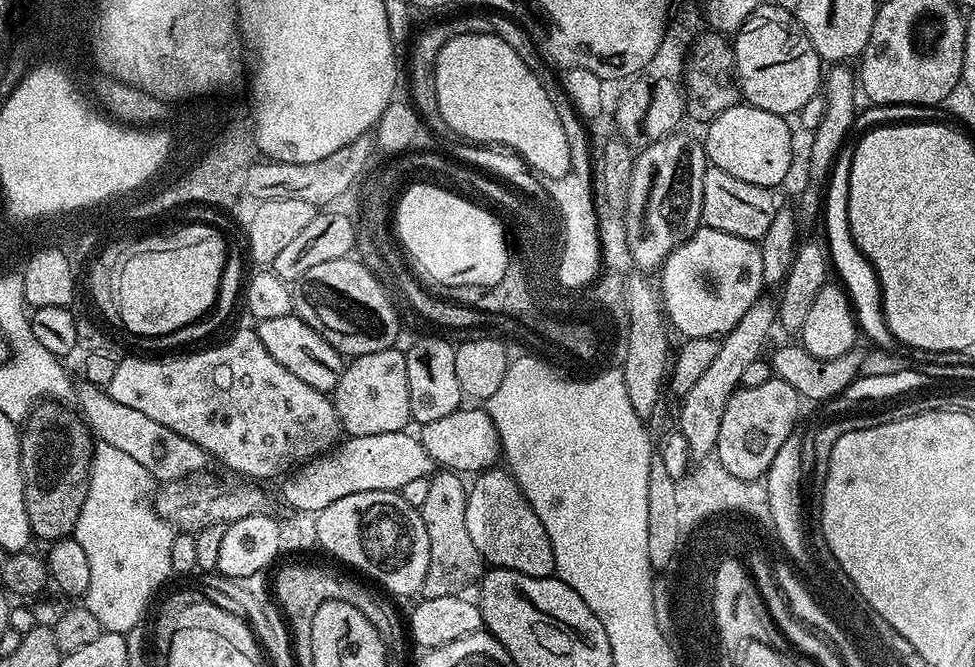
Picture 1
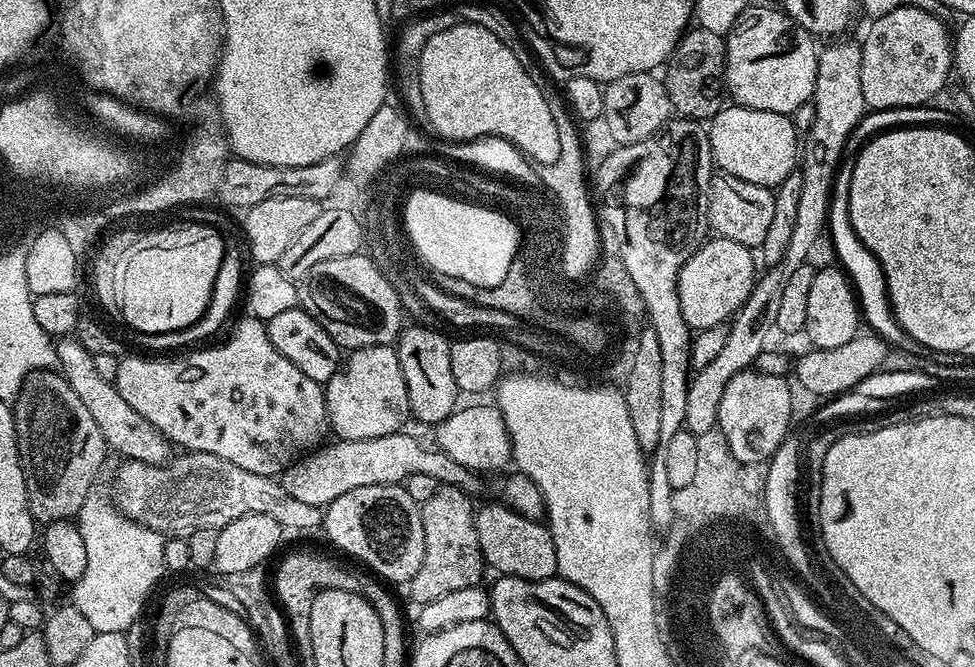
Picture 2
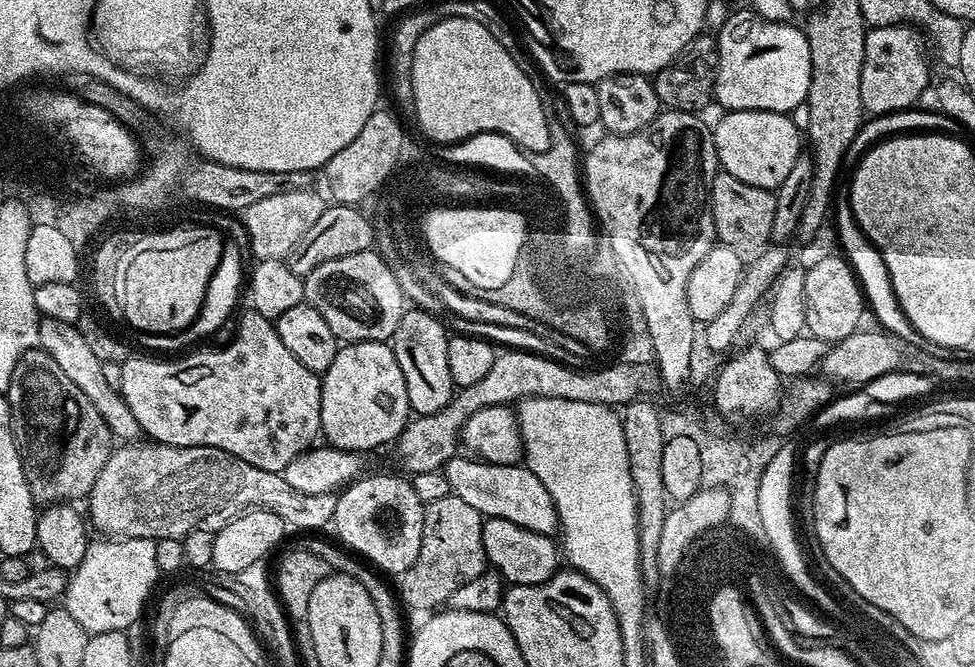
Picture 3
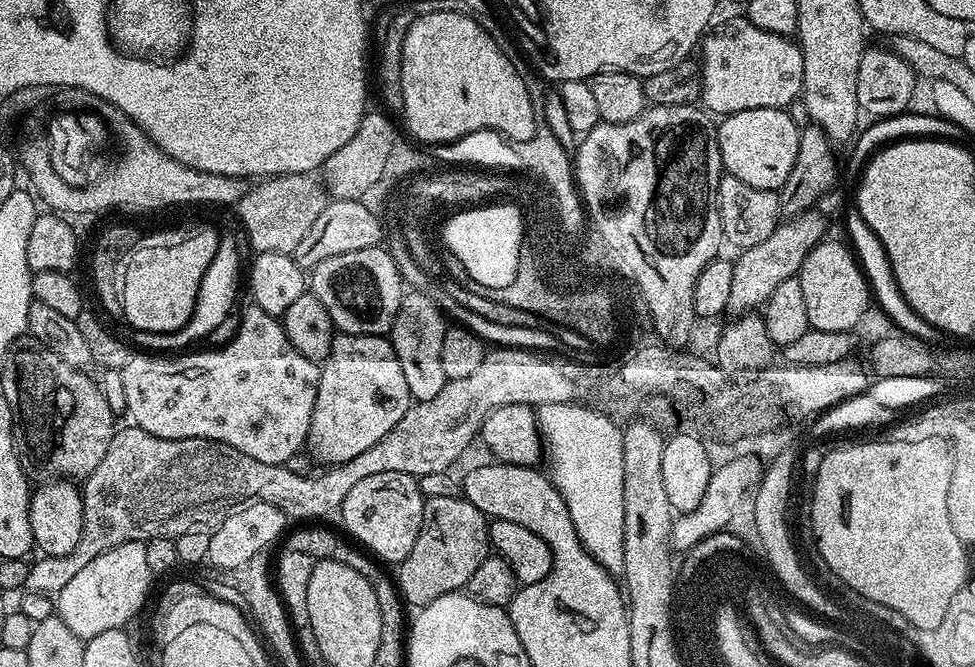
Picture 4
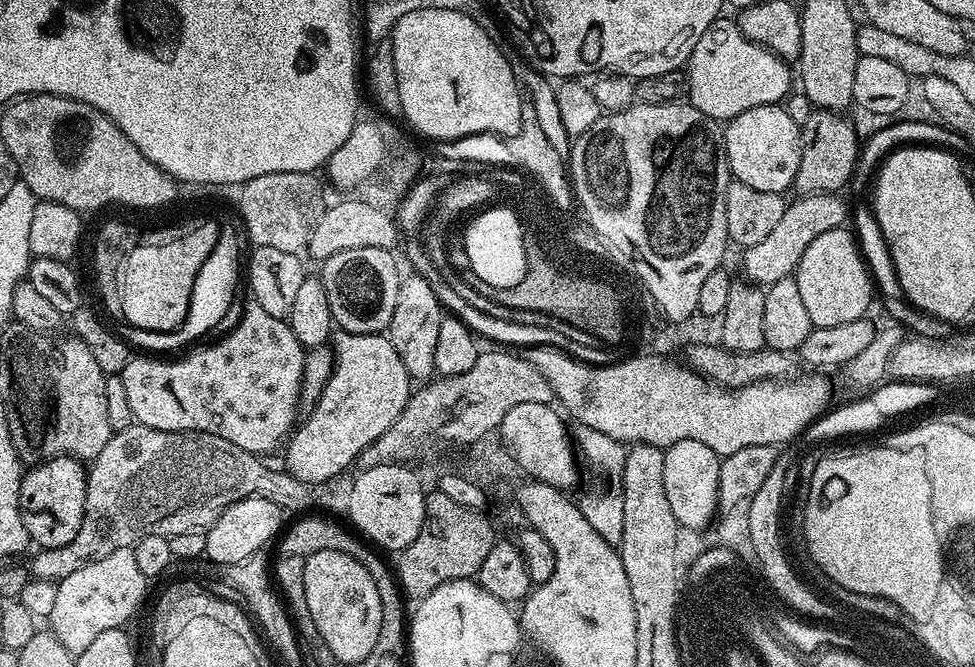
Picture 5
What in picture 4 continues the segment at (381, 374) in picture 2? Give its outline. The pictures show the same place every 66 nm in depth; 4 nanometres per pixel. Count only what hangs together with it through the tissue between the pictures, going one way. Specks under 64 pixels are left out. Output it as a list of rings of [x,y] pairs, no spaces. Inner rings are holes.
[[[333,335],[330,354],[322,362],[307,451],[312,451],[324,466],[350,462],[350,458],[386,438],[386,434],[394,430],[398,418],[406,414],[409,403],[406,374],[402,374],[391,339]]]

